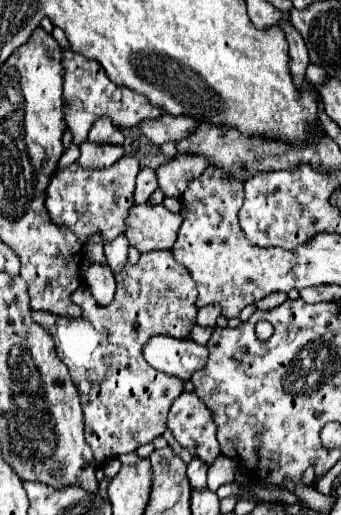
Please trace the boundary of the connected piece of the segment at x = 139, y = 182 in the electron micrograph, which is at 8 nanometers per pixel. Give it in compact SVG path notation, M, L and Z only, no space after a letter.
M150 167L140 169L138 179L136 179L136 191L134 191L134 201L136 203L144 203L148 201L148 197L156 191L158 181L156 181L156 171Z

